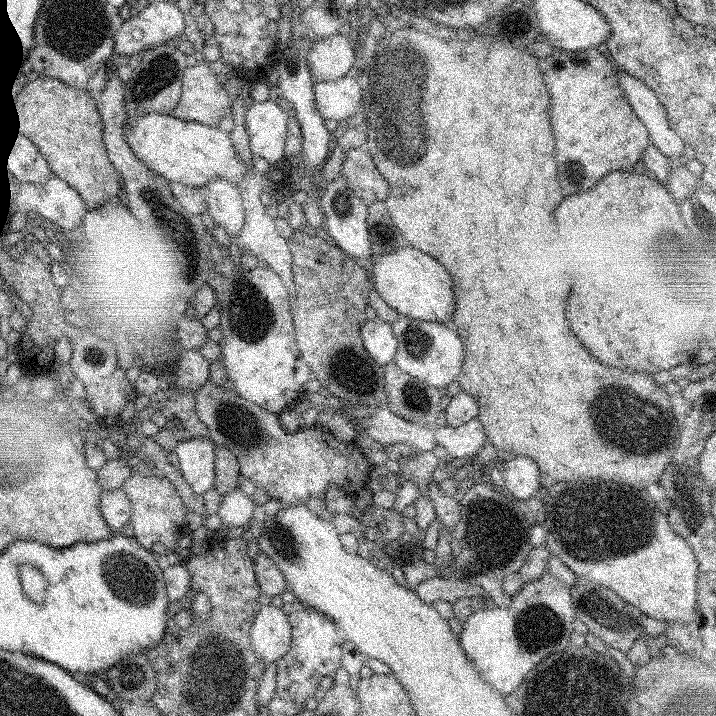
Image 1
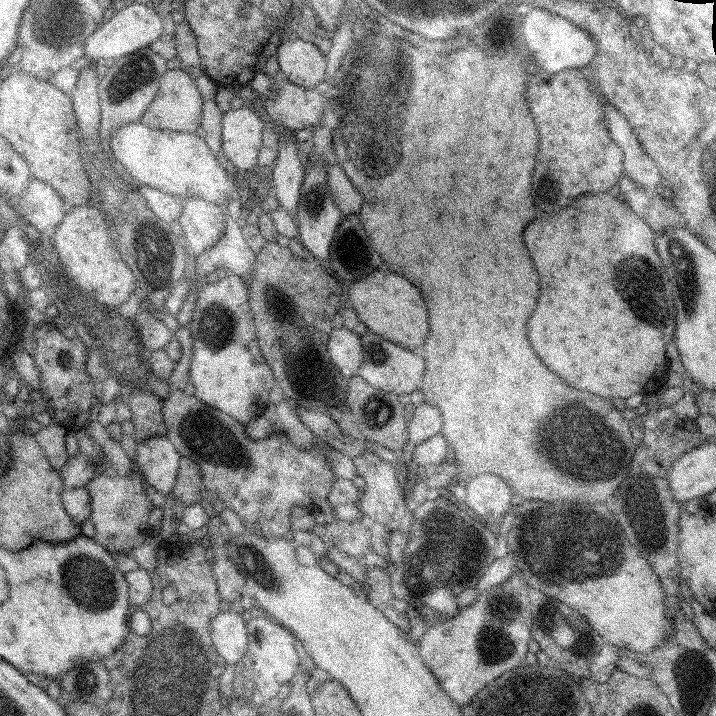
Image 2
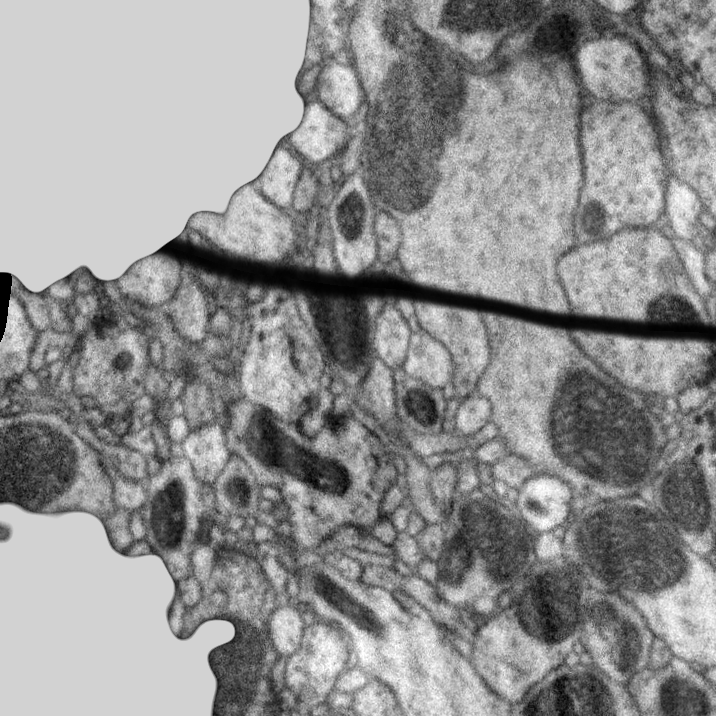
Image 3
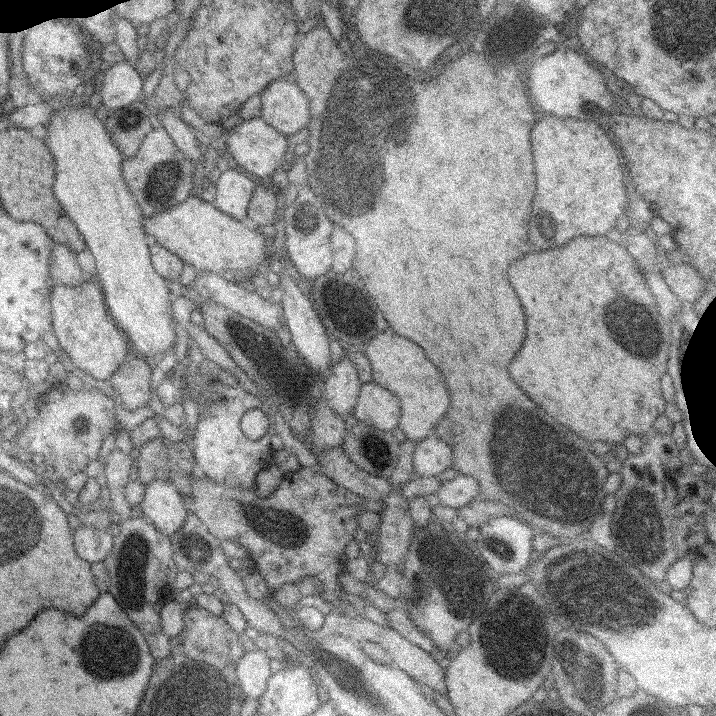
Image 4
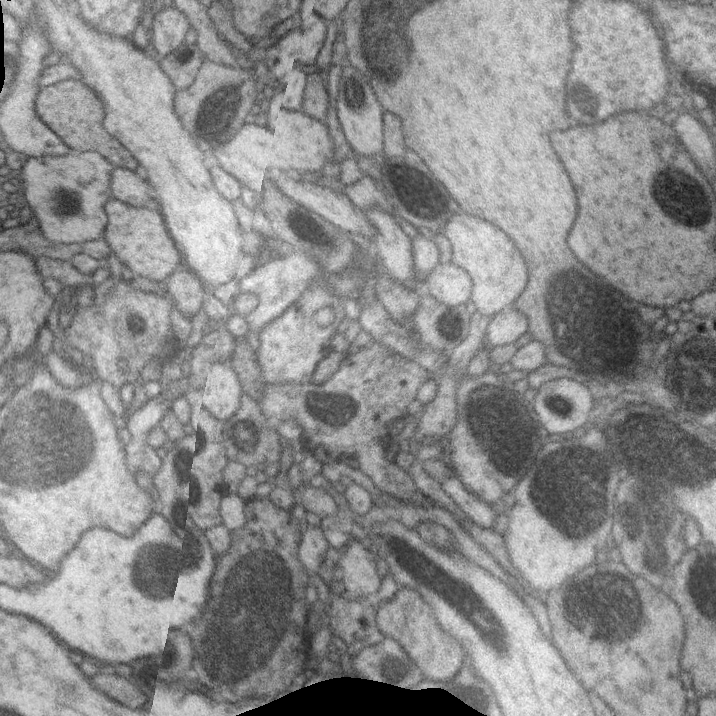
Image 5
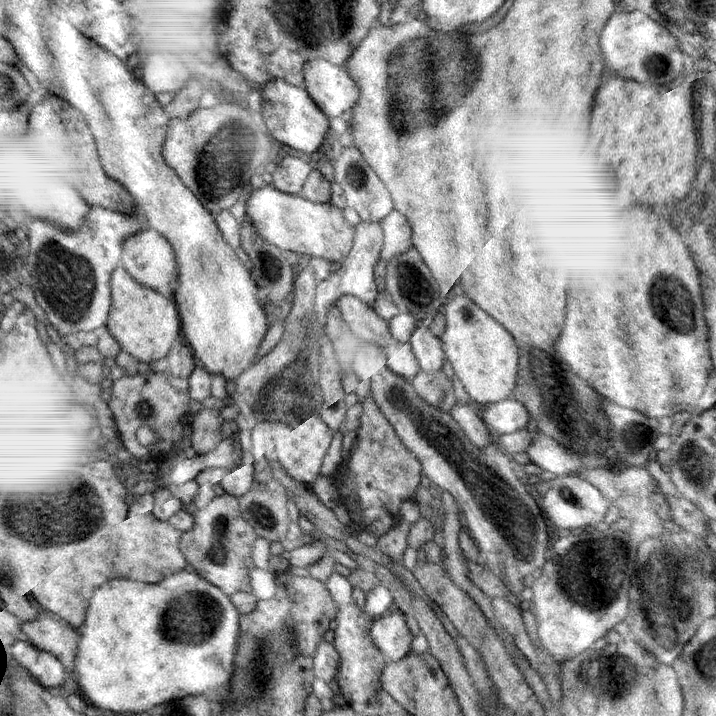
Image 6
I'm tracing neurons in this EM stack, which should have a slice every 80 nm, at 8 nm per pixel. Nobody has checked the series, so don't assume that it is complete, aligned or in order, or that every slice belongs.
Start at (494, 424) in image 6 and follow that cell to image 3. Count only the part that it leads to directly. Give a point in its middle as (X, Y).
(474, 412)

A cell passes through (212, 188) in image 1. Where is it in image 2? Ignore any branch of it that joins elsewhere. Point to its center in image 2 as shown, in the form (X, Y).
(202, 224)

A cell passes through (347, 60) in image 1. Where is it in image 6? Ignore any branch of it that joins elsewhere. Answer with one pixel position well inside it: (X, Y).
(335, 92)

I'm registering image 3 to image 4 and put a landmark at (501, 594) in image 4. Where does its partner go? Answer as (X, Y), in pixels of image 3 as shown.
(542, 553)

